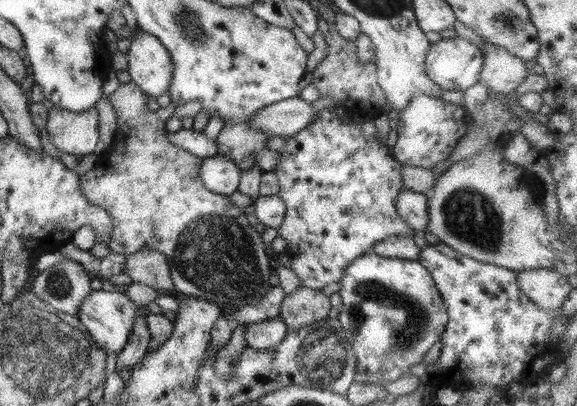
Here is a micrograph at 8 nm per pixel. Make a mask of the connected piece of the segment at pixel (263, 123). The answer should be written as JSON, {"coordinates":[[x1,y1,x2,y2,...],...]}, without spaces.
{"coordinates":[[296,96,260,109,248,124,254,132,261,131,269,137,292,138,311,125,316,113,311,103]]}

